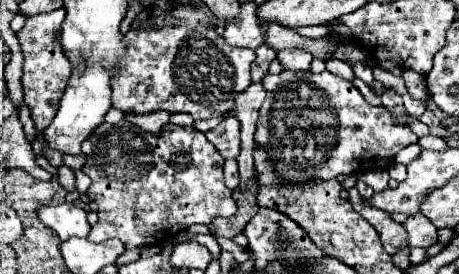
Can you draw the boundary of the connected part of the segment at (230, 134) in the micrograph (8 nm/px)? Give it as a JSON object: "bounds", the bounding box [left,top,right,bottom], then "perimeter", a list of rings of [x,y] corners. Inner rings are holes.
{"bounds":[205,116,241,158],"perimeter":[[[227,116],[217,128],[209,130],[205,136],[217,148],[223,158],[237,158],[241,140],[239,140],[239,120]]]}

